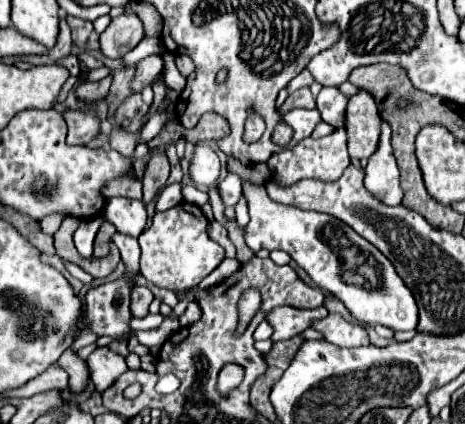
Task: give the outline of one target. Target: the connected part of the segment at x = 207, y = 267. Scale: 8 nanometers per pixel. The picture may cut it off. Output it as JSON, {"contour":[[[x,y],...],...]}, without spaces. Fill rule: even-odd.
{"contour":[[[188,202],[156,212],[152,226],[138,236],[138,242],[142,248],[140,274],[158,288],[172,292],[186,292],[198,286],[224,260],[224,248],[208,236],[206,216],[198,206]]]}

